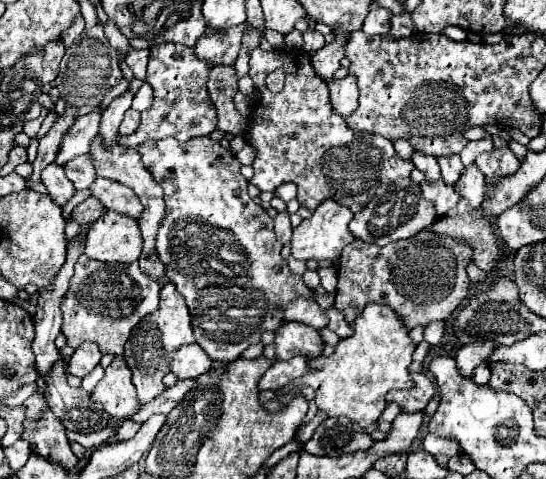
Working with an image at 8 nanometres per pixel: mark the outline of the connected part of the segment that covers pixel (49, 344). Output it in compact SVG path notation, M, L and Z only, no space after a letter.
M79 233L75 239L71 239L67 243L67 261L63 263L63 267L59 269L59 275L55 275L55 287L51 287L51 291L39 291L39 299L37 299L37 313L33 317L33 323L35 323L35 341L33 341L33 353L35 353L35 359L37 359L37 371L39 371L39 377L37 377L37 391L43 399L47 399L47 385L45 385L45 377L49 375L49 371L53 369L55 361L59 361L59 349L55 347L55 337L59 335L61 331L61 311L59 311L59 303L63 299L63 295L67 293L69 289L69 279L73 275L73 265L75 261L79 259L79 255L83 253L83 233Z

